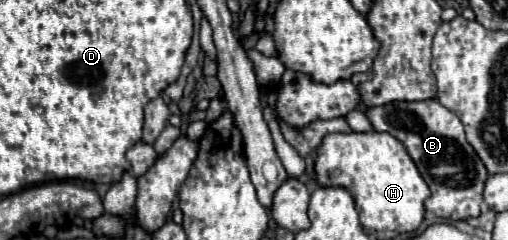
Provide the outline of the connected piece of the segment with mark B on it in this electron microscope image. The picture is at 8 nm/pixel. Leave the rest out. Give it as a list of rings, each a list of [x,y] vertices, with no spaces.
[[[431,99],[371,107],[365,111],[365,115],[375,131],[387,131],[405,145],[409,157],[415,161],[421,177],[431,189],[431,197],[425,201],[427,211],[453,221],[479,217],[487,169],[479,161],[475,149],[471,149],[471,145],[467,143],[463,123],[455,113],[445,109],[437,99]]]

